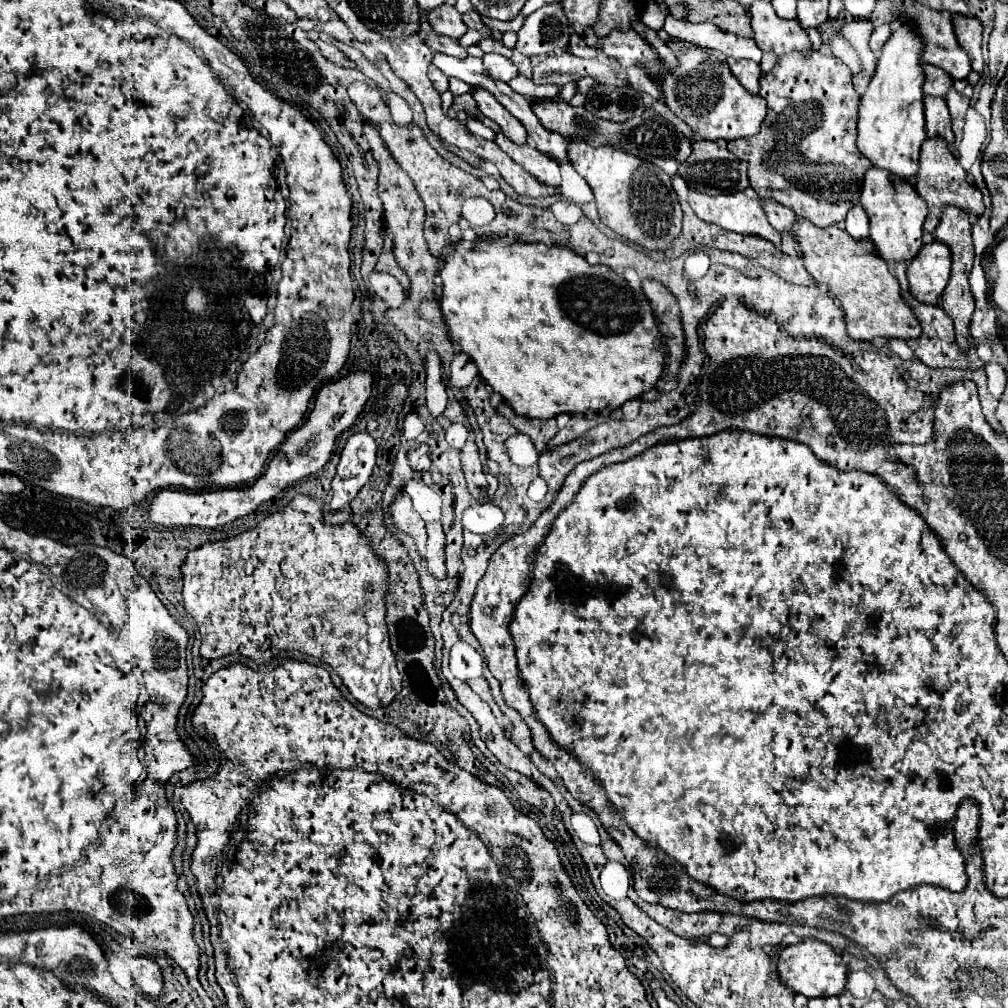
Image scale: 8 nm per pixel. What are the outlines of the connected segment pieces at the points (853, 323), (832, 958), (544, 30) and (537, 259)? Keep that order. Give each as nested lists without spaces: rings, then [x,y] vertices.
[[[797,218],[793,236],[799,242],[807,272],[815,278],[817,284],[827,286],[827,290],[841,300],[847,320],[847,334],[853,340],[913,340],[921,334],[919,320],[903,300],[897,278],[889,272],[887,262],[875,254],[871,240],[853,240],[847,230],[841,230],[837,226],[817,228],[803,218]]]
[[[803,940],[791,944],[779,952],[777,974],[795,994],[803,994],[805,998],[821,998],[821,996],[839,996],[845,990],[847,966],[841,956],[833,952],[833,948],[819,940]]]
[[[547,4],[547,6],[535,10],[531,16],[525,18],[523,28],[517,32],[517,50],[529,58],[547,56],[551,52],[561,52],[567,46],[569,34],[571,34],[569,24],[567,24],[567,18],[565,18],[561,4]]]
[[[479,236],[477,240],[473,240],[471,244],[461,240],[455,242],[455,248],[445,256],[445,262],[439,270],[441,276],[441,296],[439,296],[439,306],[441,312],[445,316],[445,326],[451,332],[451,342],[455,342],[461,352],[465,352],[473,364],[479,370],[479,376],[497,392],[503,396],[503,400],[521,416],[529,416],[529,418],[553,418],[561,412],[567,414],[575,414],[575,412],[585,412],[585,410],[603,410],[605,406],[609,408],[619,408],[623,402],[641,396],[645,390],[653,388],[655,382],[659,380],[661,372],[663,372],[663,364],[665,364],[665,352],[659,348],[659,328],[657,322],[653,318],[651,306],[647,302],[647,298],[643,294],[635,294],[629,284],[625,282],[625,278],[617,276],[615,272],[611,272],[611,268],[607,266],[589,266],[587,260],[583,256],[577,256],[573,250],[569,248],[561,248],[561,246],[545,246],[541,242],[537,244],[525,244],[525,242],[507,242],[501,236]]]

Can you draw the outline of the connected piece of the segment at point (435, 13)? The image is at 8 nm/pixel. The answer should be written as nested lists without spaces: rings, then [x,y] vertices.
[[[443,4],[439,8],[433,8],[427,12],[427,18],[437,34],[449,36],[449,38],[461,38],[467,32],[467,26],[461,20],[461,14],[455,10],[455,6]]]

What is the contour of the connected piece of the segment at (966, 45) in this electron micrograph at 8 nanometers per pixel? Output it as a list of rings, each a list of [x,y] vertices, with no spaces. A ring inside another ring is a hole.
[[[953,16],[953,28],[959,46],[969,54],[973,70],[983,72],[983,56],[981,56],[981,32],[983,26],[975,16]]]

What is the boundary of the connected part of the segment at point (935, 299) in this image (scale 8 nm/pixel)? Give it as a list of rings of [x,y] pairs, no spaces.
[[[941,242],[925,244],[907,268],[909,290],[923,304],[939,304],[939,298],[949,282],[951,252]]]

